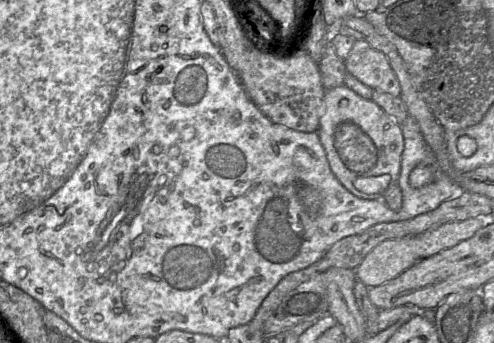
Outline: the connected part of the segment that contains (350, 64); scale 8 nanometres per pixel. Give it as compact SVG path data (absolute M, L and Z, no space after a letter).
M355 40L344 64L348 74L371 89L400 96L400 84L388 60L367 42Z

